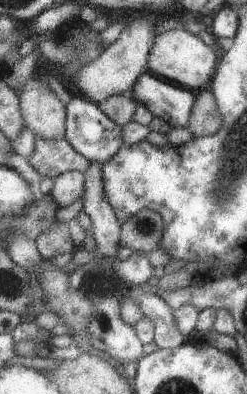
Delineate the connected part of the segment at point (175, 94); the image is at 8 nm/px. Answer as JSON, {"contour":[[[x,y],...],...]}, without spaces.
{"contour":[[[148,71],[131,90],[133,100],[146,106],[154,117],[162,118],[170,127],[186,128],[196,100],[195,93],[158,79]]]}

